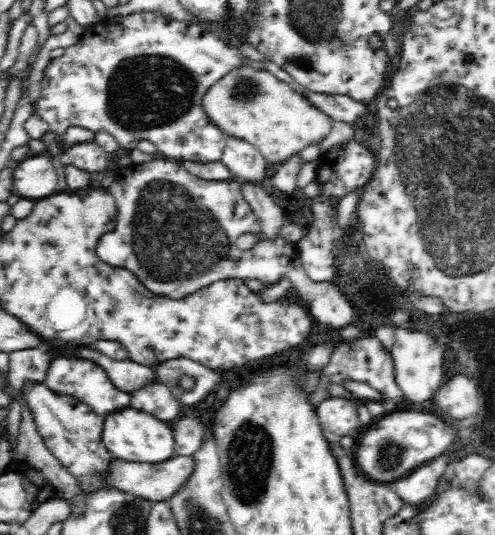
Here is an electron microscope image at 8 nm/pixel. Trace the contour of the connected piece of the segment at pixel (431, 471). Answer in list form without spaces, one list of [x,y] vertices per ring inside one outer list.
[[[426,463],[416,467],[406,476],[392,482],[394,492],[404,504],[420,505],[434,494],[439,474],[438,464]]]

